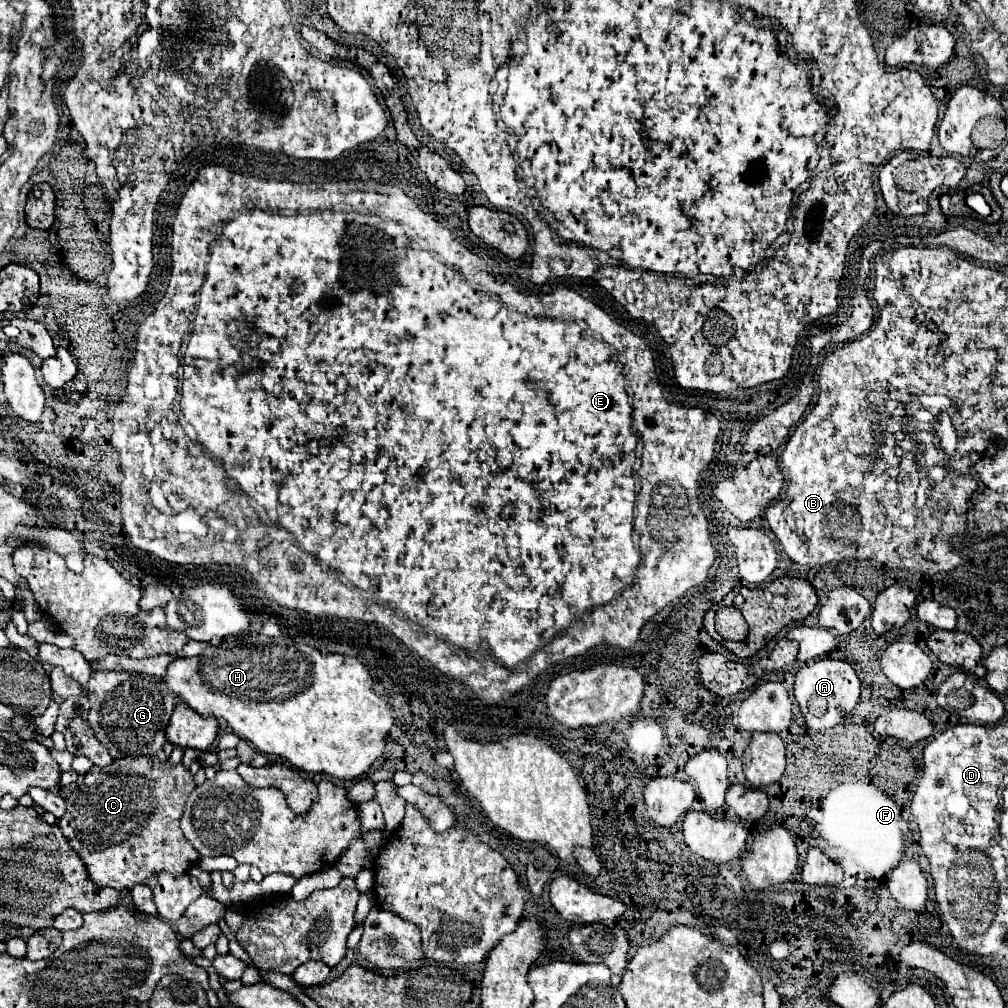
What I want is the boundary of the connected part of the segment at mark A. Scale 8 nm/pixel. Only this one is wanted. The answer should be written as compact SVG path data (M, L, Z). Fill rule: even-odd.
M822 659L796 673L794 697L804 715L804 729L836 729L846 721L860 697L860 679L846 661Z

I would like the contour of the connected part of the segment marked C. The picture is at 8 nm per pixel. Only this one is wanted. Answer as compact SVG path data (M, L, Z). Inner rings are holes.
M128 757L108 767L92 767L84 775L84 781L68 795L68 809L58 819L58 827L84 861L92 883L112 889L132 889L132 885L154 887L158 873L166 871L178 877L180 873L188 873L200 857L180 829L184 801L194 787L196 783L184 765L172 767L170 763L160 763L158 757L154 761L150 757Z

